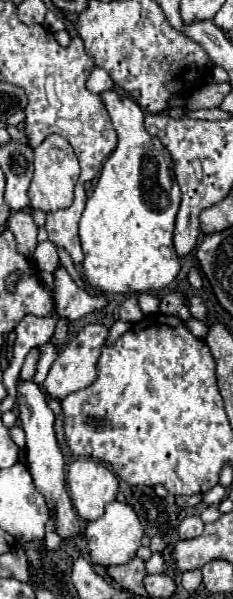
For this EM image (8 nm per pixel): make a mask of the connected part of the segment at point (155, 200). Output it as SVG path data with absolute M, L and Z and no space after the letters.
M117 91L101 93L101 99L109 111L113 127L117 131L117 147L103 165L97 185L87 199L85 211L79 223L79 237L85 253L83 275L85 281L107 293L143 293L167 287L179 273L179 259L173 249L173 225L181 203L181 189L171 177L173 159L157 137L151 137L143 125L141 107L129 97Z

